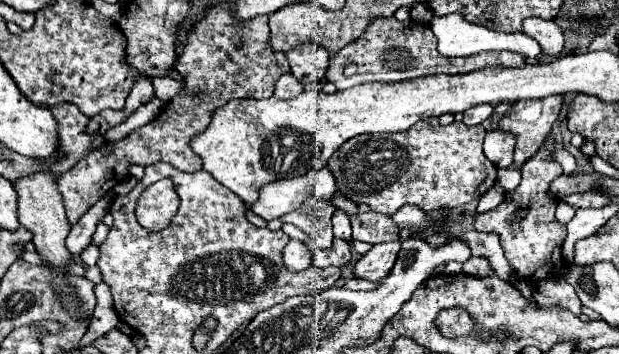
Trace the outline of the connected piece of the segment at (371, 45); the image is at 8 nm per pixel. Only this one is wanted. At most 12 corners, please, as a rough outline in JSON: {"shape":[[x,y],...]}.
{"shape":[[373,18],[331,54],[345,90],[485,66],[521,68],[515,52],[439,56],[429,24]]}

